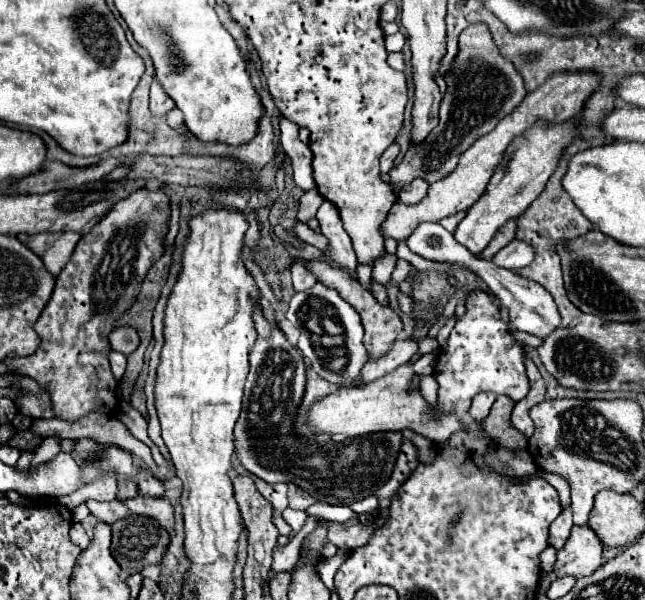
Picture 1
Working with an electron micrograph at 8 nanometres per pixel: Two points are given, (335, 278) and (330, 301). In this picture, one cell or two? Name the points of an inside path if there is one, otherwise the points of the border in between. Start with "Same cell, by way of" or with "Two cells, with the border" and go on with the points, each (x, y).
Two cells, with the border (316, 282), (335, 289), (359, 313), (361, 325), (363, 325), (364, 329), (363, 345), (367, 349), (370, 359)

